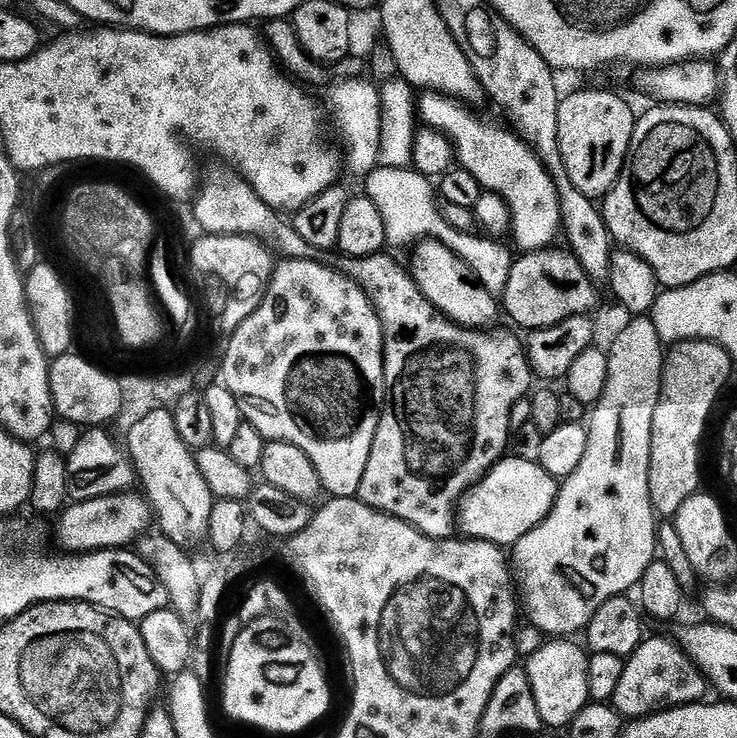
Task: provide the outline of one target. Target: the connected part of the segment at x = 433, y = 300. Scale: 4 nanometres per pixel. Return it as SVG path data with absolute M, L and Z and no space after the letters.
M423 239L411 249L412 264L410 263L410 275L412 281L422 290L426 299L446 317L461 328L474 328L484 330L498 312L497 297L470 270L470 266L450 246L446 246L437 240Z

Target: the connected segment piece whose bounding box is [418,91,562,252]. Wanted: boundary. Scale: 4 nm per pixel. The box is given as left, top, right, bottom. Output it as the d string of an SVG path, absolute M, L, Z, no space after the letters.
M425 91L418 100L418 112L423 123L429 129L443 132L451 140L459 167L469 171L484 192L498 194L508 203L512 212L511 235L516 236L516 244L520 250L535 252L549 247L555 241L552 239L559 237L562 232L558 190L554 190L550 174L519 136L506 130L502 132L490 128L467 111L471 112L461 103L435 92Z

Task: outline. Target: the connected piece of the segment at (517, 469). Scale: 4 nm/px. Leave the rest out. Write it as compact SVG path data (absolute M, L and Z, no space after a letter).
M514 454L505 455L480 479L479 484L464 498L458 524L473 540L511 546L530 534L552 513L558 491L557 477L534 460L523 460Z

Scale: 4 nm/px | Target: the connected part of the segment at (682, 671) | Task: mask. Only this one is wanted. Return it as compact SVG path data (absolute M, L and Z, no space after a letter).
M645 639L636 653L627 657L622 682L618 682L618 690L614 690L610 701L625 721L644 720L647 716L657 716L671 708L684 708L705 699L704 691L710 688L708 681L692 660L671 639L668 640Z

